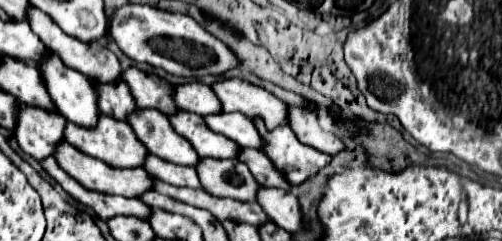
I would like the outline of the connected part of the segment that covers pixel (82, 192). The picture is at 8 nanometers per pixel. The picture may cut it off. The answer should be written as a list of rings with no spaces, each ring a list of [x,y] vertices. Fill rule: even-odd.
[[[45,157],[39,163],[63,187],[65,193],[69,193],[75,201],[91,207],[101,219],[115,217],[115,215],[133,215],[139,219],[147,219],[147,213],[151,211],[139,199],[129,199],[129,197],[119,197],[119,195],[109,195],[109,193],[95,193],[91,189],[83,189],[83,185],[79,185],[77,181],[71,181],[71,177],[67,177],[67,173],[63,173],[59,165],[55,165],[53,157]]]

